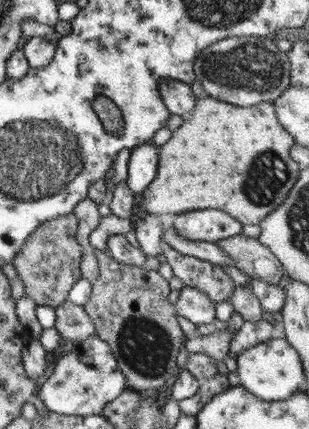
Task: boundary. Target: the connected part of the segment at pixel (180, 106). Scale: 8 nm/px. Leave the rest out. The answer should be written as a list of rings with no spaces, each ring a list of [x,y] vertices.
[[[166,78],[160,82],[157,89],[160,90],[160,98],[169,115],[184,116],[196,103],[196,98],[192,95],[188,83]]]

